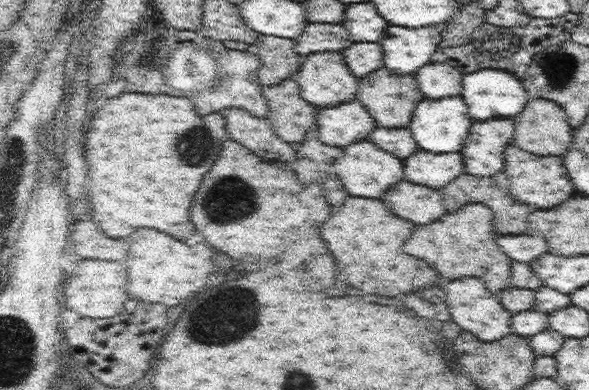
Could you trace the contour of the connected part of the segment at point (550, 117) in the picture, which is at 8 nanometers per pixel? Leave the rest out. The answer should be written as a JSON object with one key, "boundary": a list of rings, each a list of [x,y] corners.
{"boundary":[[[531,99],[524,109],[515,117],[516,130],[514,141],[517,146],[535,155],[565,155],[573,143],[573,129],[567,125],[567,115],[563,109],[545,99]]]}

